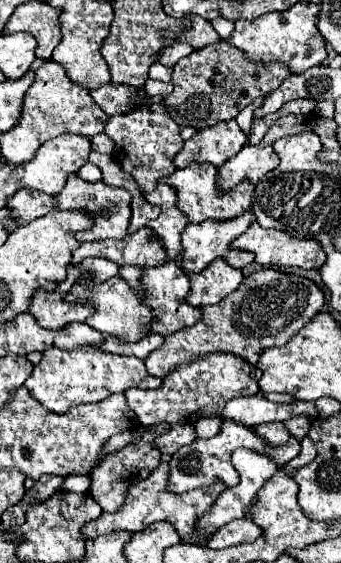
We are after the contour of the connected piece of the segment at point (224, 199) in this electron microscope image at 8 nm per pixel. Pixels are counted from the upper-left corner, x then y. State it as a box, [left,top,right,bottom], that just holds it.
[163,164,255,224]

